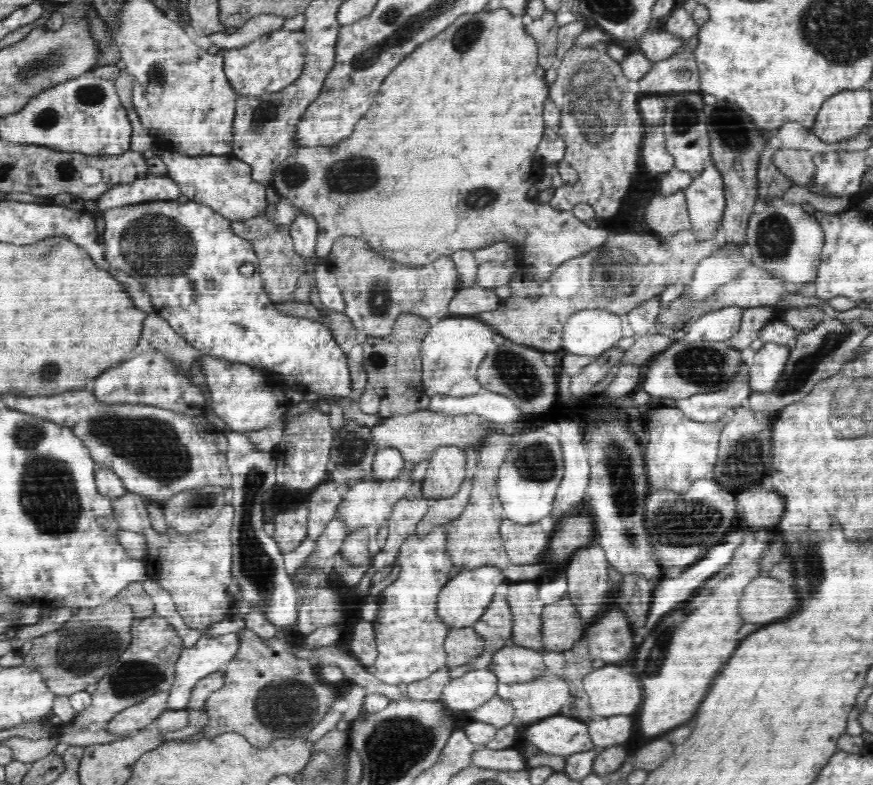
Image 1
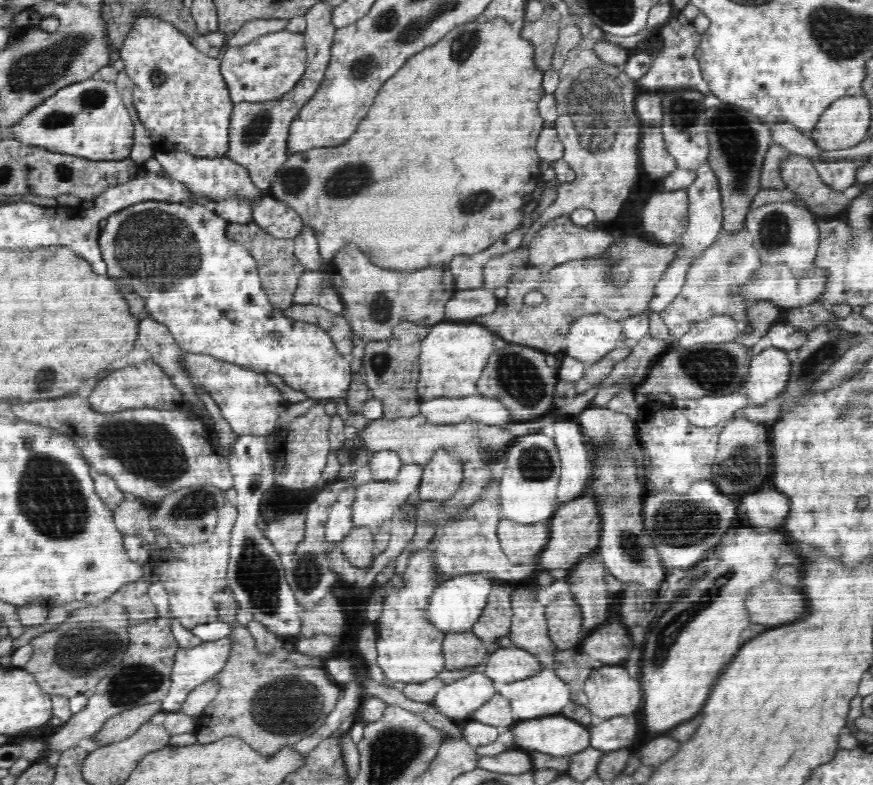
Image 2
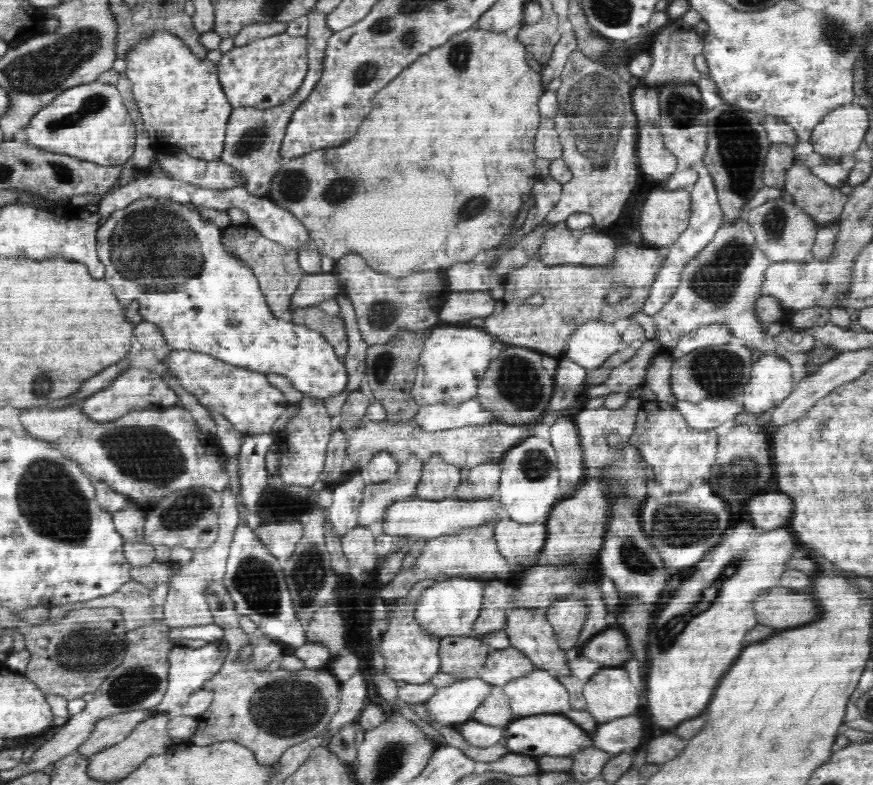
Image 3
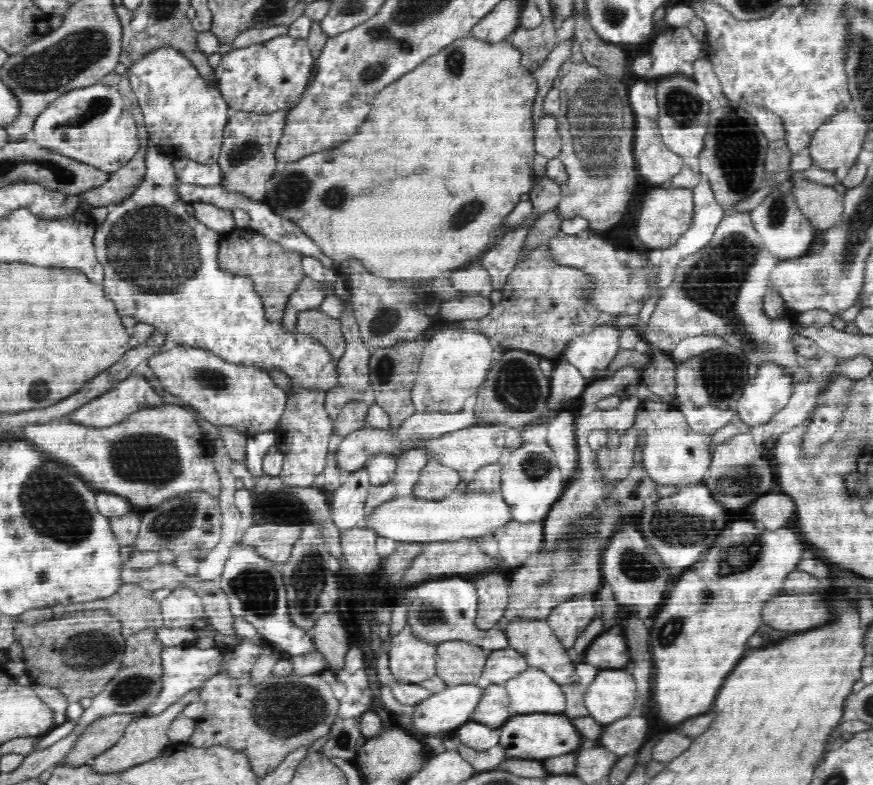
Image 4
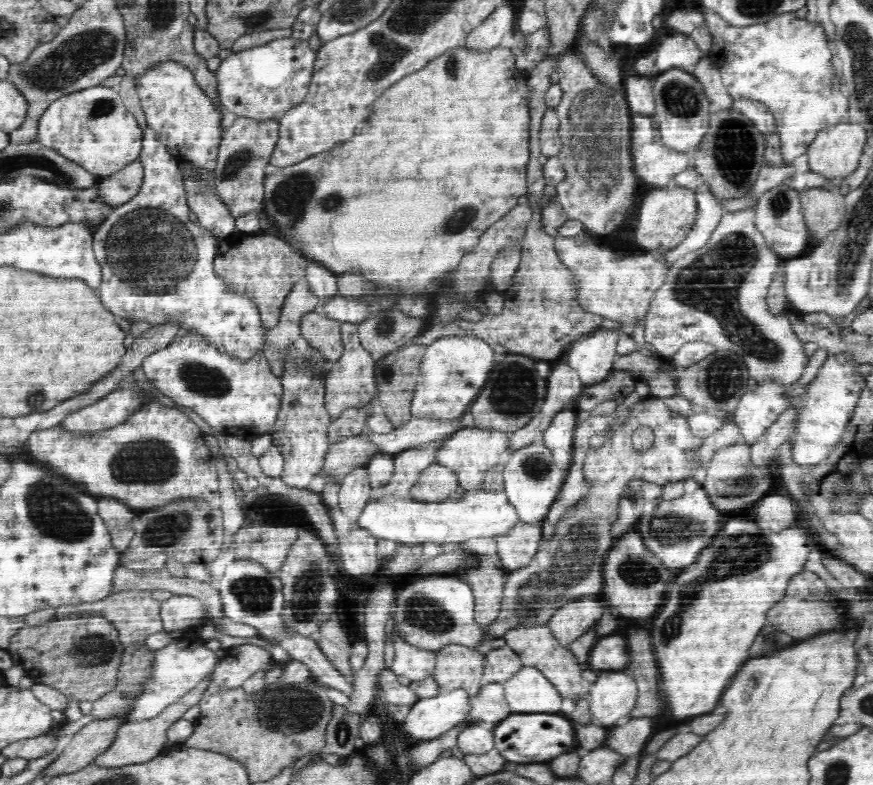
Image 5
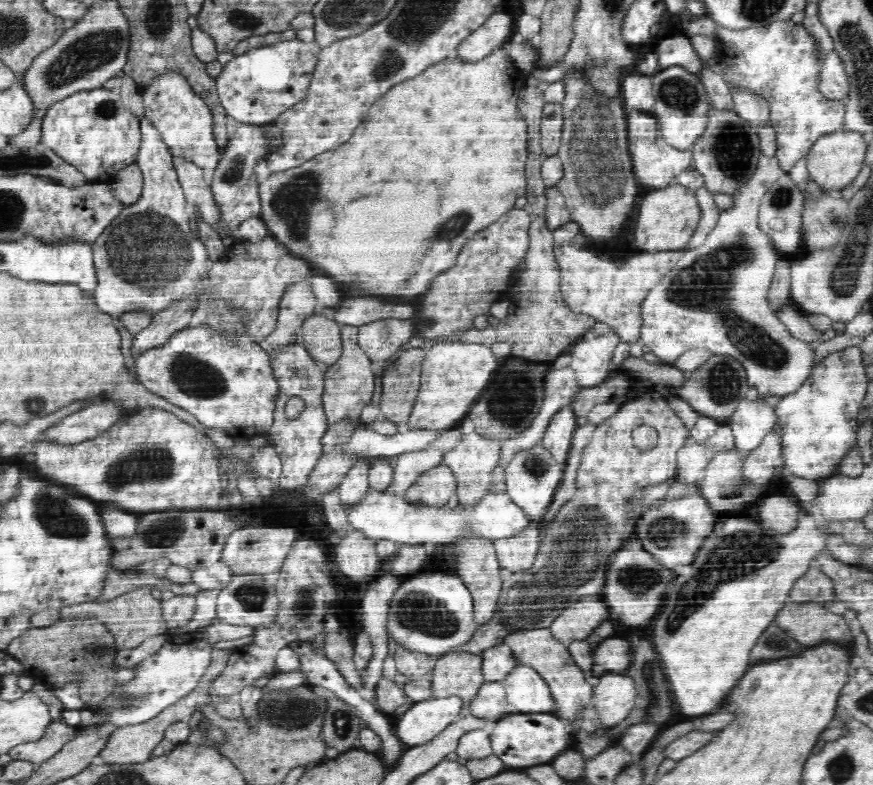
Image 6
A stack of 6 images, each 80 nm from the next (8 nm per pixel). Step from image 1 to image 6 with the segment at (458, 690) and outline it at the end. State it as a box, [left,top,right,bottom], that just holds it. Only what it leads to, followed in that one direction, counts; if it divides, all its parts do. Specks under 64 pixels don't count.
[394,696,464,747]

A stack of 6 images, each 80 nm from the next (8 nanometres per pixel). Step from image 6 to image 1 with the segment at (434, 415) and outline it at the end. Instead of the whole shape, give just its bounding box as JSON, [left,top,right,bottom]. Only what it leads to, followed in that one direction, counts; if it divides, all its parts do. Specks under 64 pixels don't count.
[421,315,497,397]

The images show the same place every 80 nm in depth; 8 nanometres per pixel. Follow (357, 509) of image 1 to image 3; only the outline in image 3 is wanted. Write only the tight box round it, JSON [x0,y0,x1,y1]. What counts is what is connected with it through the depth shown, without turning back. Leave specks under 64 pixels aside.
[358,455,425,527]

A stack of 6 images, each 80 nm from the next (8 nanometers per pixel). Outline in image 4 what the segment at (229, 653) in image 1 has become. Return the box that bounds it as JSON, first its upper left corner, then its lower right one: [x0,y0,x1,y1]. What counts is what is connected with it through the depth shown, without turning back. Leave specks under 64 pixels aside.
[140,643,223,716]

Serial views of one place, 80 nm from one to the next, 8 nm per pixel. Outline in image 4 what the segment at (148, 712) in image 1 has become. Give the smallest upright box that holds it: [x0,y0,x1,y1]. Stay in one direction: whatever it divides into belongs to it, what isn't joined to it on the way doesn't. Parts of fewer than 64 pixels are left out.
[61,713,140,765]

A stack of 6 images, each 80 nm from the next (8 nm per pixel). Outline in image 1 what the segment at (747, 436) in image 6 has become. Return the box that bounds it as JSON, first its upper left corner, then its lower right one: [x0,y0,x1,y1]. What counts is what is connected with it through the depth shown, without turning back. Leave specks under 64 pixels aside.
[748,342,790,392]

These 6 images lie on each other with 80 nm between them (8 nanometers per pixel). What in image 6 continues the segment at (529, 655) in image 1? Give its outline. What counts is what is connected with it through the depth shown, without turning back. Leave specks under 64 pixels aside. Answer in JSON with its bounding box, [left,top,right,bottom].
[480,644,519,682]

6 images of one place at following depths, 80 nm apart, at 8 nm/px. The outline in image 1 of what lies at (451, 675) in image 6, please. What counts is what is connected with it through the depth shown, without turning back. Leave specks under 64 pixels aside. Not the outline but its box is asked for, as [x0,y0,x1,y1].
[444,627,485,668]

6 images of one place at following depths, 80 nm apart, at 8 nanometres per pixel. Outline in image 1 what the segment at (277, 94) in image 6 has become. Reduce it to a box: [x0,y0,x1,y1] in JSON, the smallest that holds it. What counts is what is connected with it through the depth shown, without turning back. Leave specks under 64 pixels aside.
[223,30,306,96]

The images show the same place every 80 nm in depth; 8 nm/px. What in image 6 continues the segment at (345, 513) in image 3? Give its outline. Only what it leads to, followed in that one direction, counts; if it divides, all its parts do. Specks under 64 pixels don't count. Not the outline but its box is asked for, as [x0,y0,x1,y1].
[337,459,371,507]

